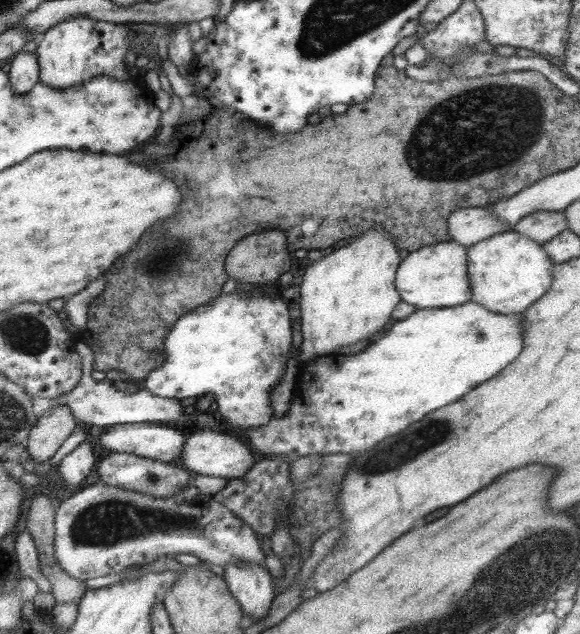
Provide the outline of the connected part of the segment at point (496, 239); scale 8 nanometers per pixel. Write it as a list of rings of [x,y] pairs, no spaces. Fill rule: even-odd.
[[[507,231],[482,240],[466,248],[466,274],[469,276],[470,301],[480,304],[482,308],[503,315],[518,315],[541,299],[551,288],[553,262],[544,252],[542,245],[532,242],[530,237],[520,236]]]

